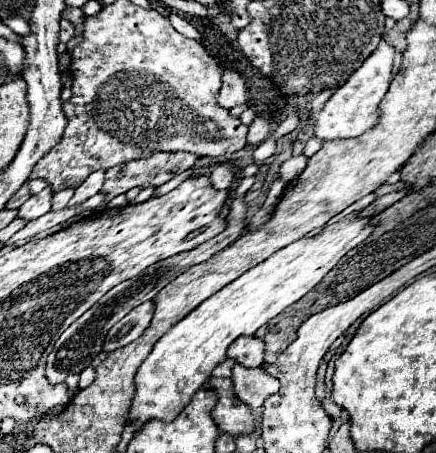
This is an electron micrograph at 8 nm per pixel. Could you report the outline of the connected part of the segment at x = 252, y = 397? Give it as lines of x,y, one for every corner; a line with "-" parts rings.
235,364
231,380
235,384
237,398
241,398
241,402
245,402
247,406
251,406
253,410
261,408
263,402
265,402
265,398
269,394
275,394
279,390
279,386
281,386
277,382
277,378
273,378
265,370
265,366
257,366
257,368
249,370
247,366

